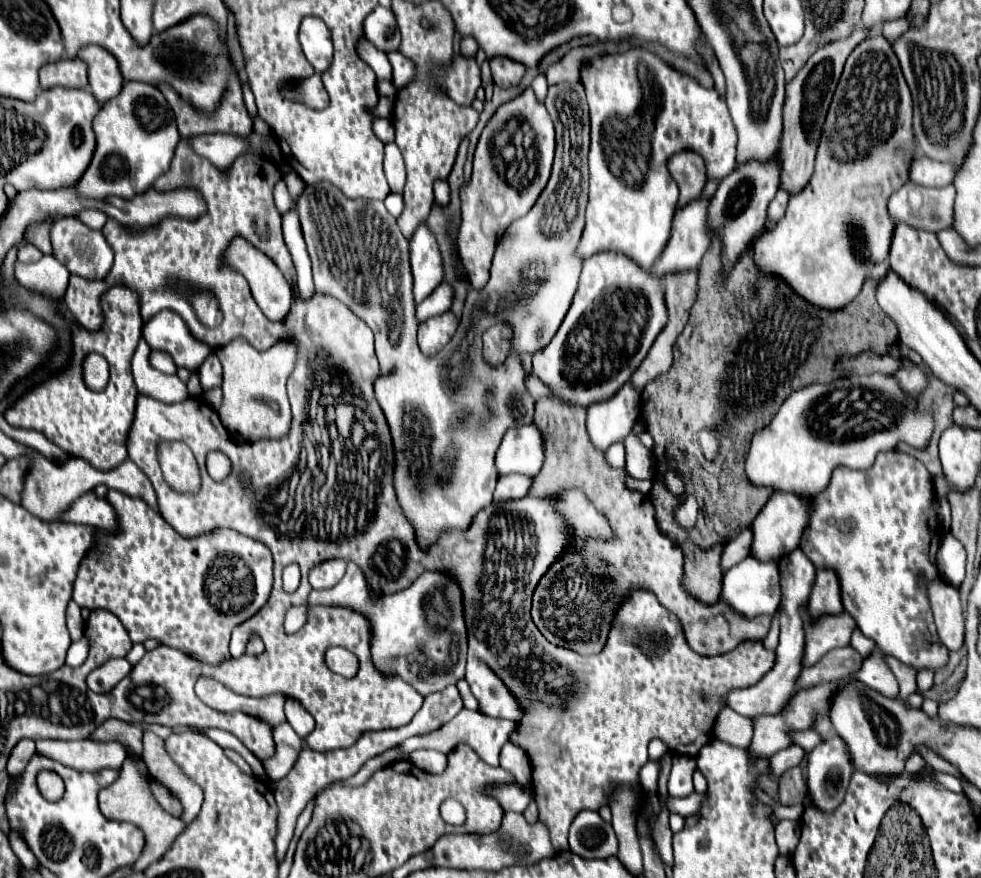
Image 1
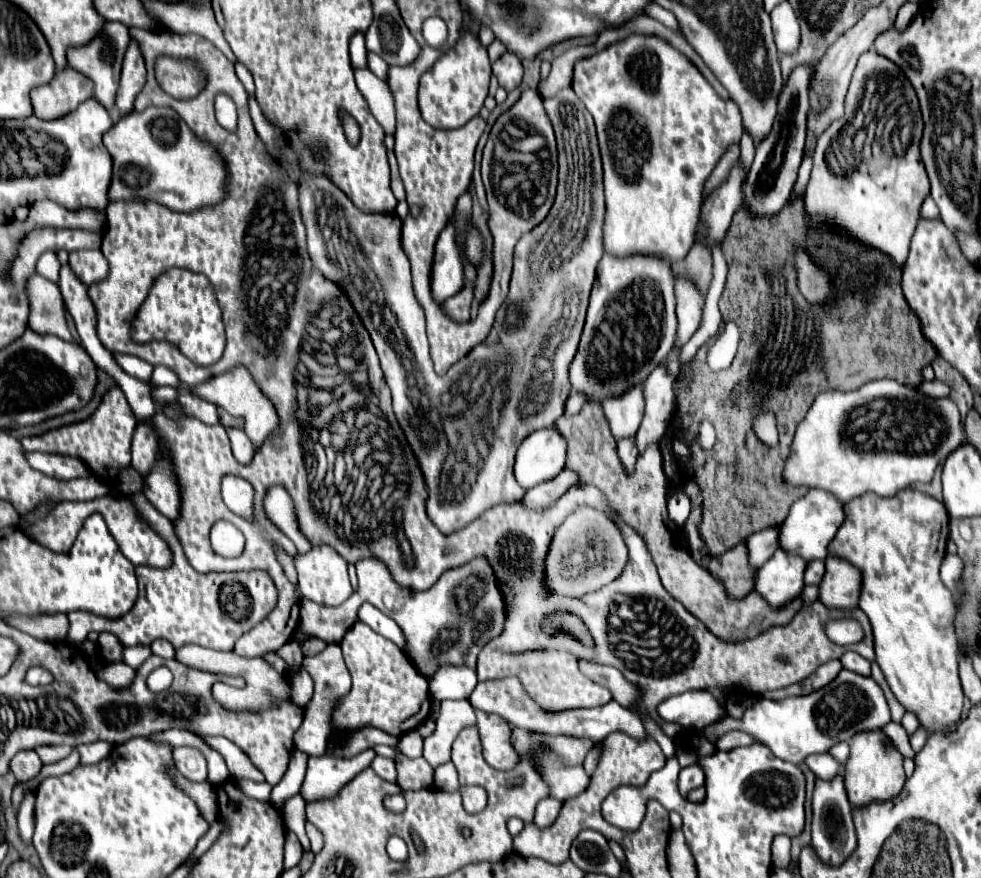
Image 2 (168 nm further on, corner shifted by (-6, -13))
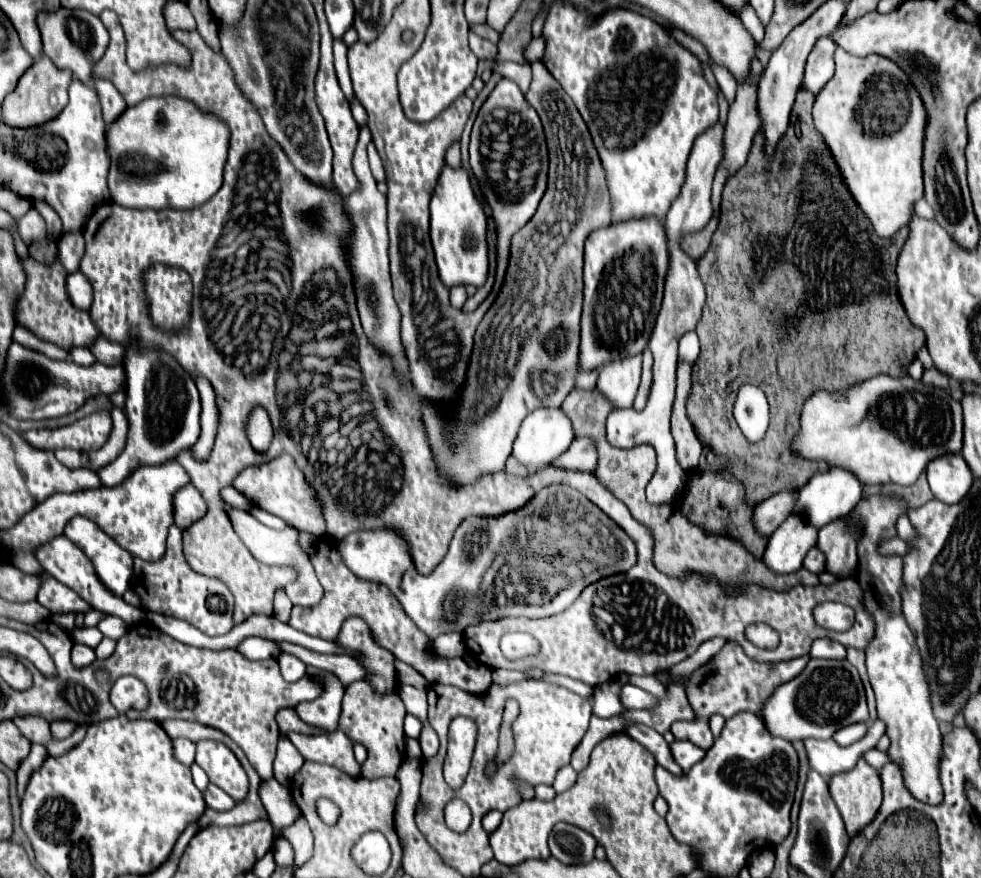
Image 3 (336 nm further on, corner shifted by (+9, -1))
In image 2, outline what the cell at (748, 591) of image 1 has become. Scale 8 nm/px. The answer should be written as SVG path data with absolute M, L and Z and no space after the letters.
M777 549L775 555L755 575L755 591L759 591L771 607L783 607L803 589L803 573L807 561L799 555Z

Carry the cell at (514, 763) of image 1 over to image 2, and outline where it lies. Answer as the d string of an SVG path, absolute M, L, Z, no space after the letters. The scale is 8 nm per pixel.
M475 709L475 715L485 761L495 769L513 769L517 753L511 745L511 725L503 717L479 709Z

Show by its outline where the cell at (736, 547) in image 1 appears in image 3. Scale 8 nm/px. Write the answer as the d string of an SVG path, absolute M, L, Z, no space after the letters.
M794 491L772 495L770 499L754 507L754 513L752 513L754 529L762 537L772 535L772 531L792 513L792 507L794 507Z

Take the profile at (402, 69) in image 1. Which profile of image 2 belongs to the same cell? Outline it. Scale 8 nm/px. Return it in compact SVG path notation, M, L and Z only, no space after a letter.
M369 51L367 53L367 69L371 71L371 73L375 73L379 79L385 79L387 77L387 63L379 57L379 55L375 55L373 51Z

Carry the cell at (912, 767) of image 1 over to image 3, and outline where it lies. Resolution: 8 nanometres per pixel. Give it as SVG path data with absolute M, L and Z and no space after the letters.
M872 747L872 751L868 751L864 757L876 769L880 769L880 767L884 767L888 763L888 751L882 751L878 747Z

